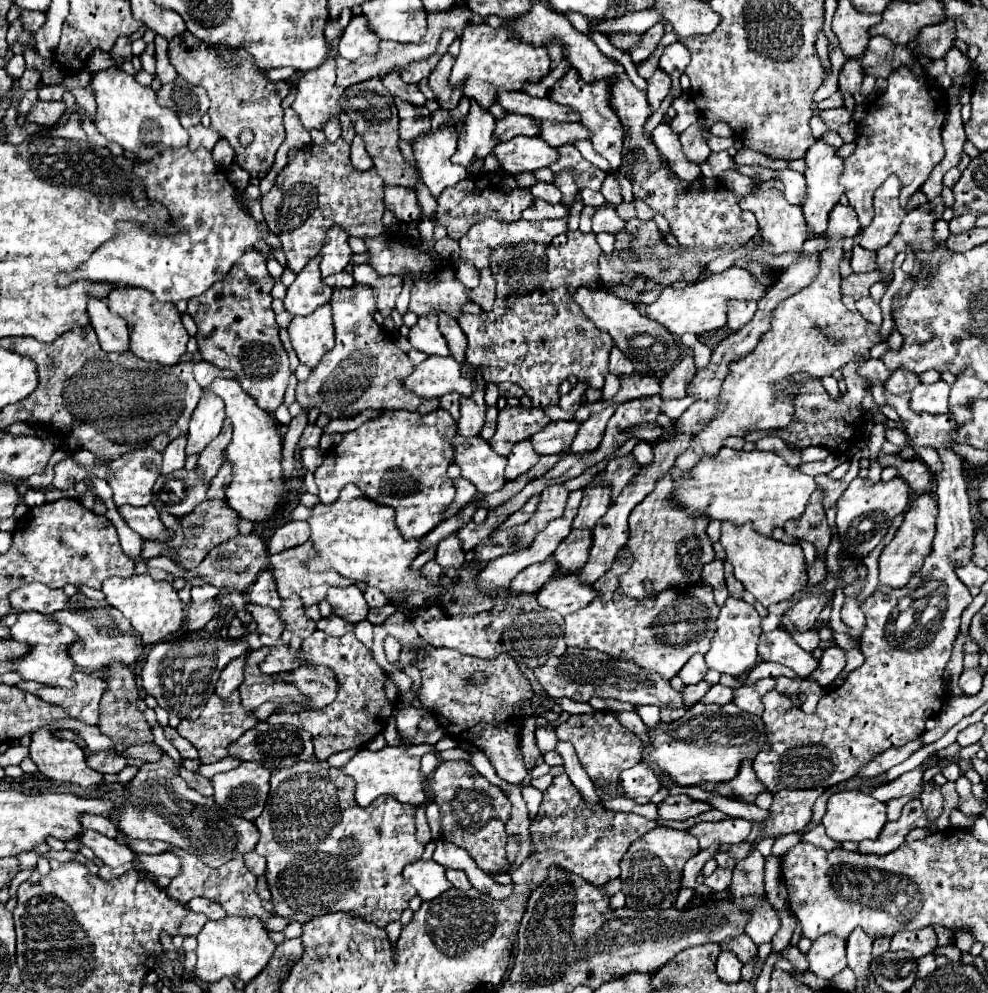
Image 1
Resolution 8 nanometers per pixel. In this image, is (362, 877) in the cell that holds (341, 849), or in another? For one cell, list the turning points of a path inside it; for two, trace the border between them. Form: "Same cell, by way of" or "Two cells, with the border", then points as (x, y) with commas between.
Same cell, by way of (354, 866)

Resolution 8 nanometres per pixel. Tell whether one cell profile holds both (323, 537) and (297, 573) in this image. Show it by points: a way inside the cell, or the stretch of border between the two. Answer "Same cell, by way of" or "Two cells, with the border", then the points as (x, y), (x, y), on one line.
Two cells, with the border (310, 540), (313, 541), (317, 557), (311, 558), (311, 561), (308, 561), (307, 568), (313, 572), (334, 570), (339, 573), (339, 576), (344, 577)

